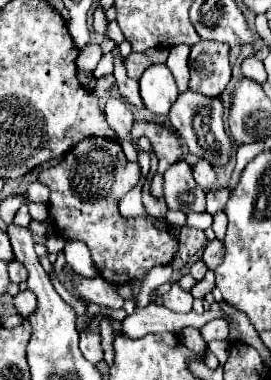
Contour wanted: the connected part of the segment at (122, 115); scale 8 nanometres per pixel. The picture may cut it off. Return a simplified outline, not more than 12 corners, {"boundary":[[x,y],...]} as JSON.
{"boundary":[[120,99],[104,105],[108,125],[120,137],[126,157],[136,161],[130,131],[132,111]]}

